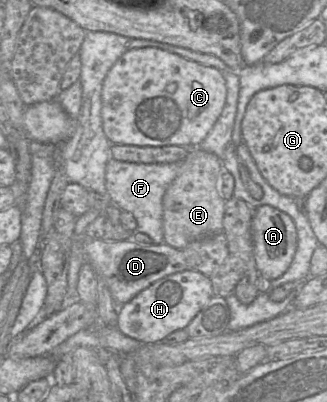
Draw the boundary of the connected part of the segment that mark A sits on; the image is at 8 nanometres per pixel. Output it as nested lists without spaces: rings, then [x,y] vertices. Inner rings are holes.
[[[272,206],[254,209],[252,218],[252,243],[255,266],[264,277],[272,281],[281,277],[291,265],[297,249],[297,230],[292,218]]]

